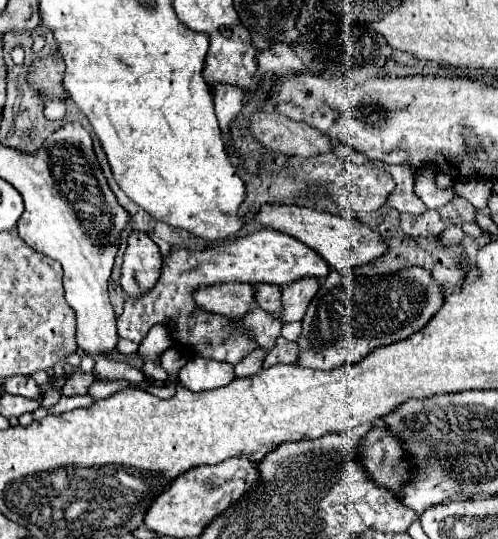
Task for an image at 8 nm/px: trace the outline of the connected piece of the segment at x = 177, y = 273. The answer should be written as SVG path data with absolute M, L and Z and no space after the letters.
M262 228L248 236L214 244L202 252L176 248L164 260L162 276L154 290L138 300L126 300L124 312L116 320L118 336L132 342L142 342L154 324L166 324L172 340L190 348L198 356L238 364L238 360L242 360L250 350L258 348L258 344L248 336L242 336L234 324L230 324L230 318L198 308L192 298L194 290L202 284L218 282L272 282L278 286L288 286L300 278L326 278L330 272L330 266L326 270L326 264L328 262L304 242L272 228Z

